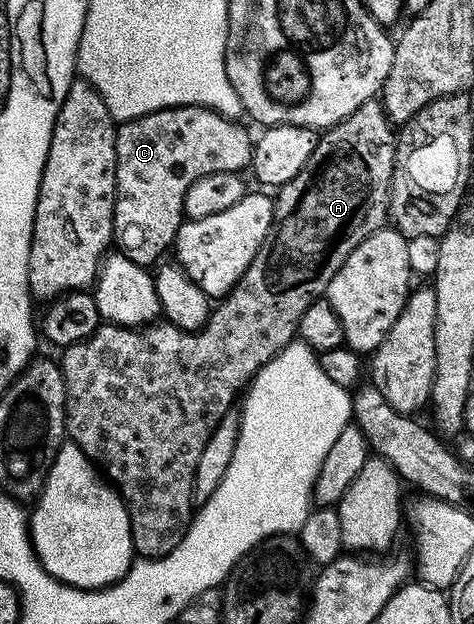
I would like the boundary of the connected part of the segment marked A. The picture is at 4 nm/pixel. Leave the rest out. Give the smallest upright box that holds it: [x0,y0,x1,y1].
[59,98,397,559]

